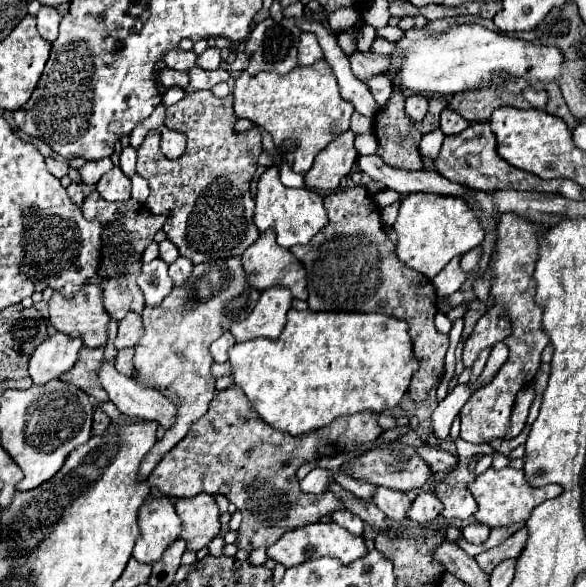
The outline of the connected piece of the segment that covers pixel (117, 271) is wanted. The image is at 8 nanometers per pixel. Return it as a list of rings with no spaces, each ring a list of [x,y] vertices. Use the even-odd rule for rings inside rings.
[[[93,191],[83,201],[81,211],[87,219],[97,219],[103,227],[101,229],[101,273],[97,273],[97,275],[105,279],[105,283],[101,285],[105,311],[115,321],[121,321],[125,317],[125,313],[129,313],[129,311],[135,311],[141,315],[141,311],[145,307],[141,289],[137,289],[137,273],[141,273],[141,255],[153,243],[155,233],[161,231],[165,217],[159,215],[155,219],[143,203],[133,201],[133,199],[109,203],[97,191]]]

